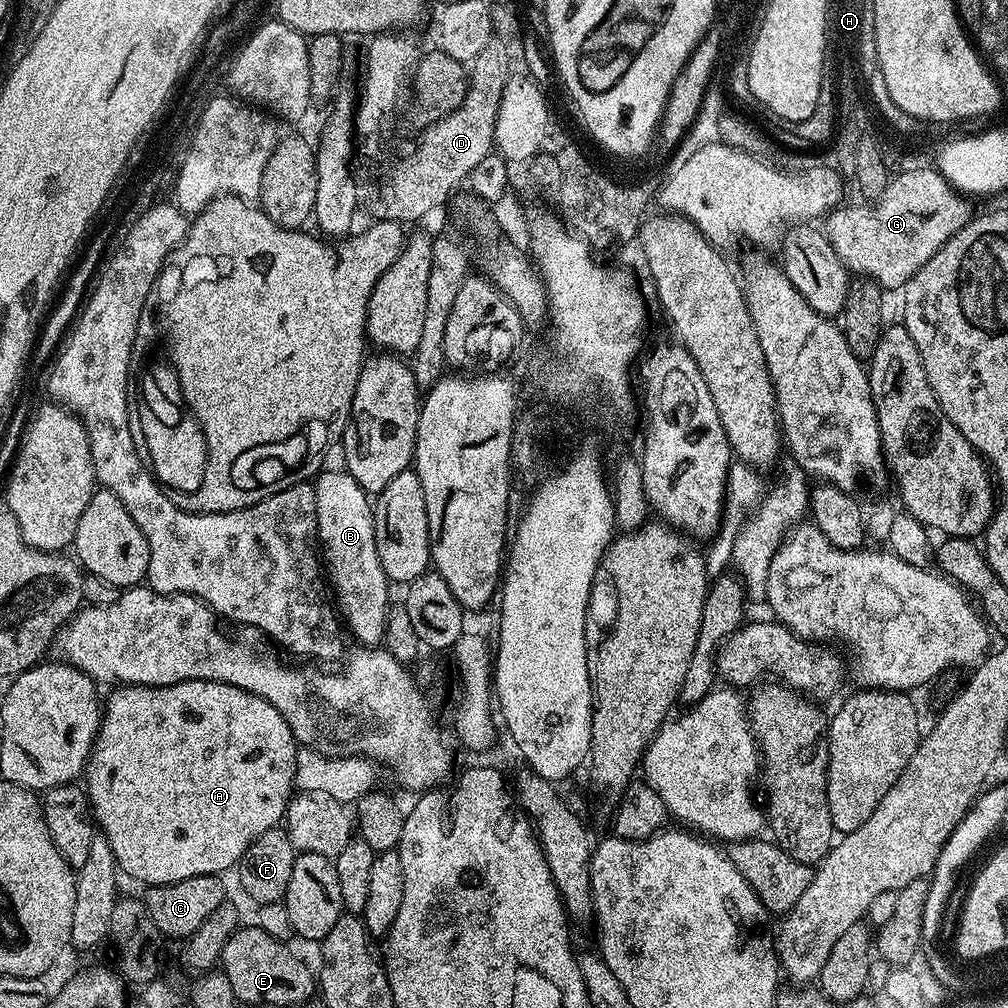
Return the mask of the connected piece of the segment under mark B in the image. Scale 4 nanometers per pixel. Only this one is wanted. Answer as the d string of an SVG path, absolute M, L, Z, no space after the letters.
M347 470L328 472L315 477L316 535L322 553L322 568L334 597L335 607L343 623L364 646L381 643L388 628L388 575L378 562L378 546L374 542L374 504L369 493L354 482Z

